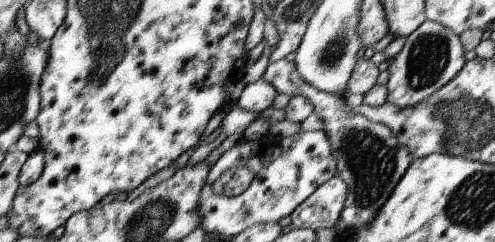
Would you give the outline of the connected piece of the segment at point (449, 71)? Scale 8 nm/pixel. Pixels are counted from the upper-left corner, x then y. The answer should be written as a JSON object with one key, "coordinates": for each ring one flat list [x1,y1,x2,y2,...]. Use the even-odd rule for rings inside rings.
{"coordinates":[[425,21,421,23,407,39,401,51,391,59,387,71,387,103,397,105,399,109,415,107,417,103,429,99,437,89,447,85,467,63,465,53,459,43,459,35,451,29,445,29,441,23]]}

